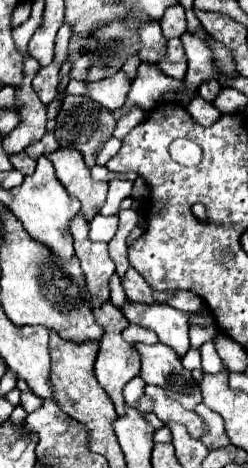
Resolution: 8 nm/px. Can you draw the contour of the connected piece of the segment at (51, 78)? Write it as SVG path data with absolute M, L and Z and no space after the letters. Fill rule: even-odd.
M50 64L50 66L40 68L38 76L32 80L32 88L38 92L38 96L44 104L52 102L58 92L58 84L60 84L58 72L60 72L60 68L56 64Z

